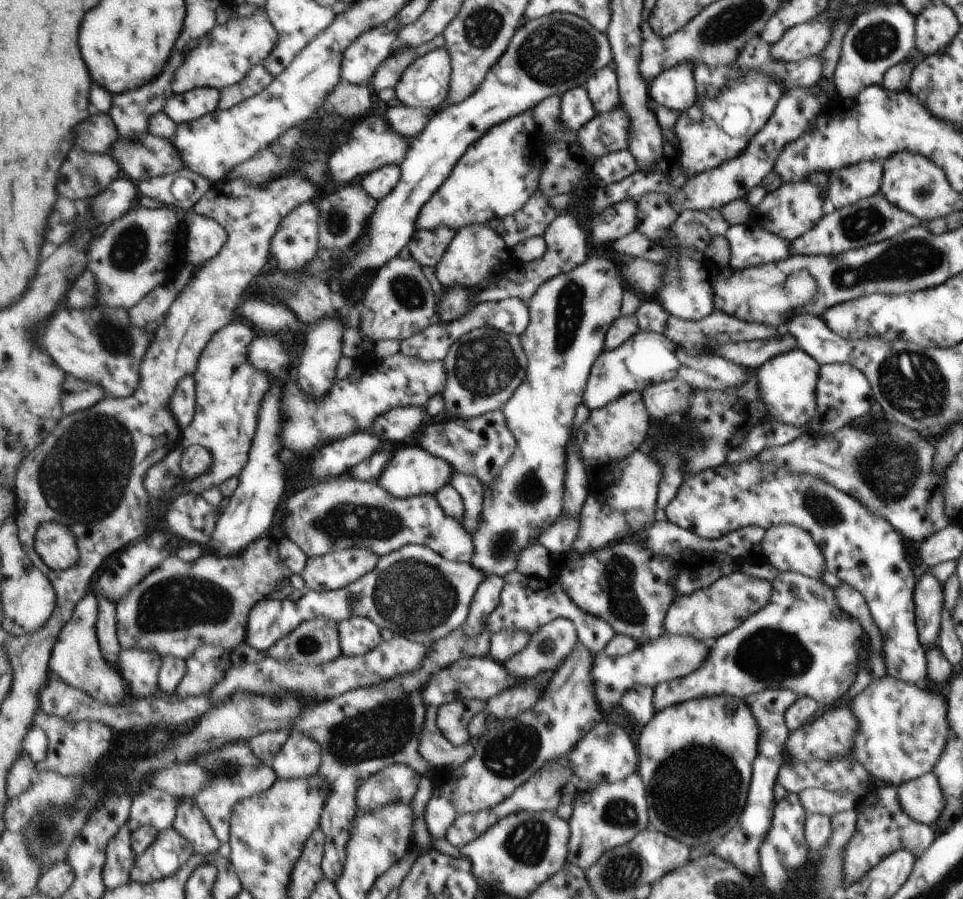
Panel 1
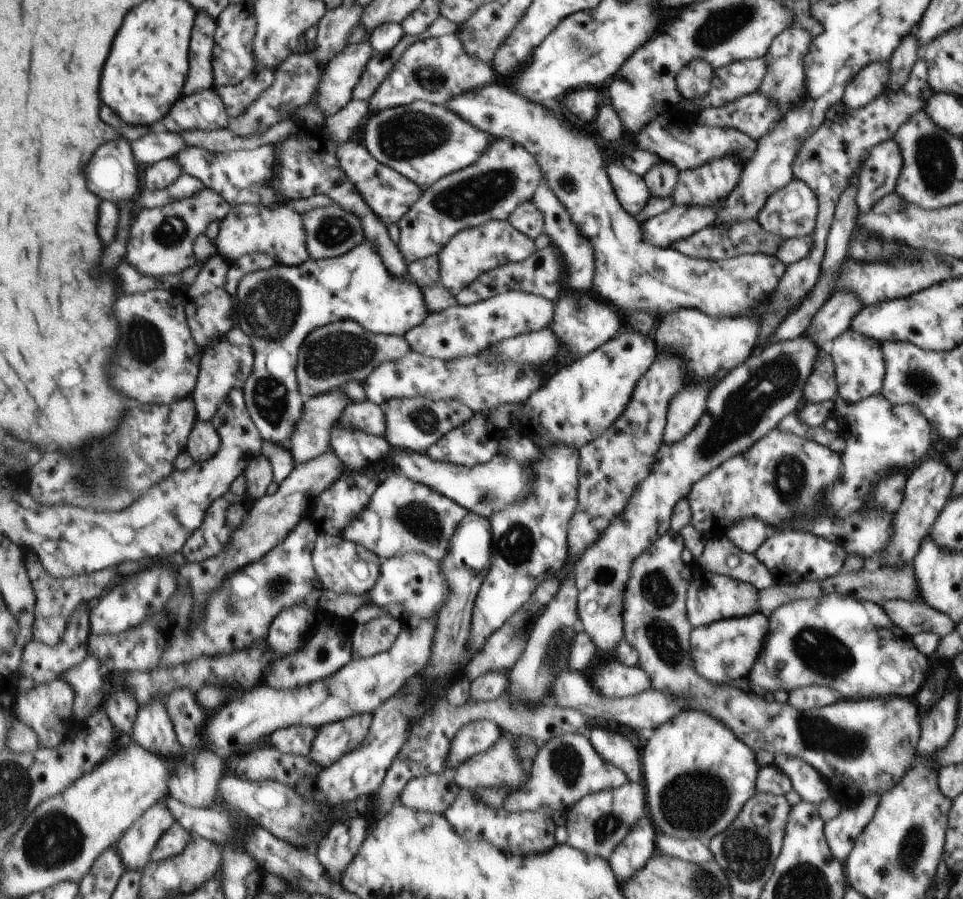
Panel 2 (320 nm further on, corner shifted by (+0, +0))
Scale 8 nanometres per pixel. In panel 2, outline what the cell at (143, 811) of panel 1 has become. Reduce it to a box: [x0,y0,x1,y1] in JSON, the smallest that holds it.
[116,803,176,871]

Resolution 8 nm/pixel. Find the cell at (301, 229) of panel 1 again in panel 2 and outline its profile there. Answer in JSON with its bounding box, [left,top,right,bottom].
[215,204,310,267]

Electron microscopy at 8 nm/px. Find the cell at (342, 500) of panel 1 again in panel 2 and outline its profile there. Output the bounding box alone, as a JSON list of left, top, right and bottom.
[341,472,468,562]

